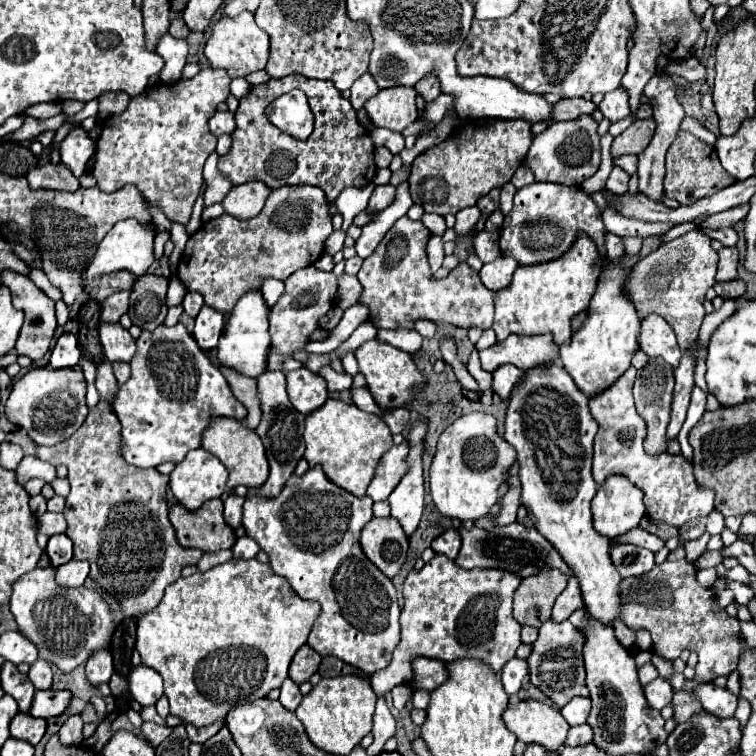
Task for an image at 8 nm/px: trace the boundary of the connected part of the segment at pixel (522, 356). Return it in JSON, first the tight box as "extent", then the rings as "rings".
{"extent":[479,334,559,372],"rings":[[[511,334],[505,342],[497,342],[479,352],[481,366],[493,372],[501,364],[515,364],[521,370],[529,370],[541,362],[553,362],[559,358],[559,346],[553,342],[553,334],[519,336]]]}

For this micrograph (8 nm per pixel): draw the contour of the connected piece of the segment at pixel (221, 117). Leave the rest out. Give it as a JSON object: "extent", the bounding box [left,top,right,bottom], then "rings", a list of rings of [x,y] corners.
{"extent":[209,112,235,136],"rings":[[[215,112],[213,118],[209,120],[209,130],[211,130],[215,136],[233,134],[233,130],[235,130],[233,114],[231,114],[231,112]]]}

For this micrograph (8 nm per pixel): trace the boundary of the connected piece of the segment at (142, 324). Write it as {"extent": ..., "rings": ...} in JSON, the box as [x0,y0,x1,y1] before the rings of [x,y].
{"extent":[127,274,169,330],"rings":[[[143,274],[135,280],[131,290],[131,308],[127,312],[135,326],[141,330],[155,330],[159,324],[163,324],[167,314],[167,286],[169,280],[155,274]]]}

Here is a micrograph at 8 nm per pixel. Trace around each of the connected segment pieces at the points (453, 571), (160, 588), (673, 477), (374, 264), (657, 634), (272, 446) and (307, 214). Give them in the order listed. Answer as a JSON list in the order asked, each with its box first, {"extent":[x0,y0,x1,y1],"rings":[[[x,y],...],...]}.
[{"extent":[369,554,521,696],"rings":[[[441,554],[421,570],[411,570],[403,584],[401,642],[393,650],[391,664],[369,678],[375,694],[385,696],[393,686],[413,682],[413,660],[417,656],[447,664],[459,658],[473,658],[501,674],[505,662],[515,656],[521,644],[521,624],[513,618],[513,592],[519,582],[519,576],[505,570],[463,570]]]},{"extent":[35,402,203,618],"rings":[[[99,402],[97,408],[89,410],[87,420],[69,440],[63,440],[51,448],[37,446],[35,456],[53,466],[67,466],[71,492],[65,504],[65,518],[69,524],[65,534],[73,542],[73,554],[77,560],[87,560],[91,564],[89,578],[93,578],[93,582],[107,590],[119,602],[123,614],[131,618],[151,612],[161,602],[165,588],[181,576],[183,566],[197,564],[203,552],[197,548],[183,548],[177,542],[175,530],[167,518],[165,492],[169,478],[157,468],[137,468],[127,464],[125,458],[121,458],[119,428],[121,426],[113,410],[105,402]]]},{"extent":[589,366,715,528],"rings":[[[631,366],[621,378],[617,378],[615,386],[603,390],[589,398],[589,410],[599,424],[599,434],[595,436],[595,452],[593,452],[593,478],[597,486],[603,486],[605,480],[613,474],[627,476],[637,488],[645,492],[645,506],[651,520],[671,524],[681,528],[689,520],[707,516],[715,504],[713,490],[705,490],[697,486],[693,474],[693,464],[685,456],[677,454],[671,456],[669,452],[661,454],[647,454],[643,450],[643,440],[647,434],[645,420],[637,414],[633,402],[633,382],[635,382],[635,368]]]},{"extent":[357,218,495,330],"rings":[[[399,218],[385,234],[377,250],[363,262],[357,278],[363,284],[361,302],[371,308],[371,322],[377,328],[413,328],[413,320],[441,320],[453,326],[479,326],[483,330],[493,324],[495,290],[485,288],[479,274],[466,263],[460,263],[445,280],[433,280],[427,264],[427,242],[431,232],[423,222]]]},{"extent":[618,546,741,724],"rings":[[[683,546],[673,550],[663,564],[655,564],[649,574],[621,580],[621,612],[618,619],[633,630],[647,628],[653,638],[653,654],[665,660],[677,660],[683,650],[695,650],[699,654],[695,678],[685,680],[685,690],[675,692],[671,700],[673,720],[677,724],[687,722],[693,714],[703,710],[701,702],[693,696],[697,686],[713,682],[717,676],[729,676],[737,668],[741,654],[741,646],[737,642],[739,620],[731,618],[725,610],[715,610],[713,598],[715,594],[711,588],[701,588],[697,584],[693,564],[685,560]]]},{"extent":[249,370,305,496],"rings":[[[265,370],[257,376],[257,392],[261,400],[261,422],[255,428],[259,434],[265,450],[267,450],[267,460],[269,460],[269,478],[265,480],[263,486],[249,490],[249,496],[277,496],[287,482],[287,478],[293,474],[297,460],[305,452],[305,442],[303,442],[303,418],[297,410],[293,410],[287,390],[285,390],[285,374],[281,370]]]},{"extent":[177,186,333,312],"rings":[[[285,186],[271,190],[263,210],[251,220],[221,214],[205,222],[187,242],[177,266],[177,276],[189,292],[199,292],[205,304],[231,312],[237,300],[265,278],[285,280],[295,270],[311,266],[323,254],[325,240],[333,234],[333,218],[325,192],[315,186]]]}]

